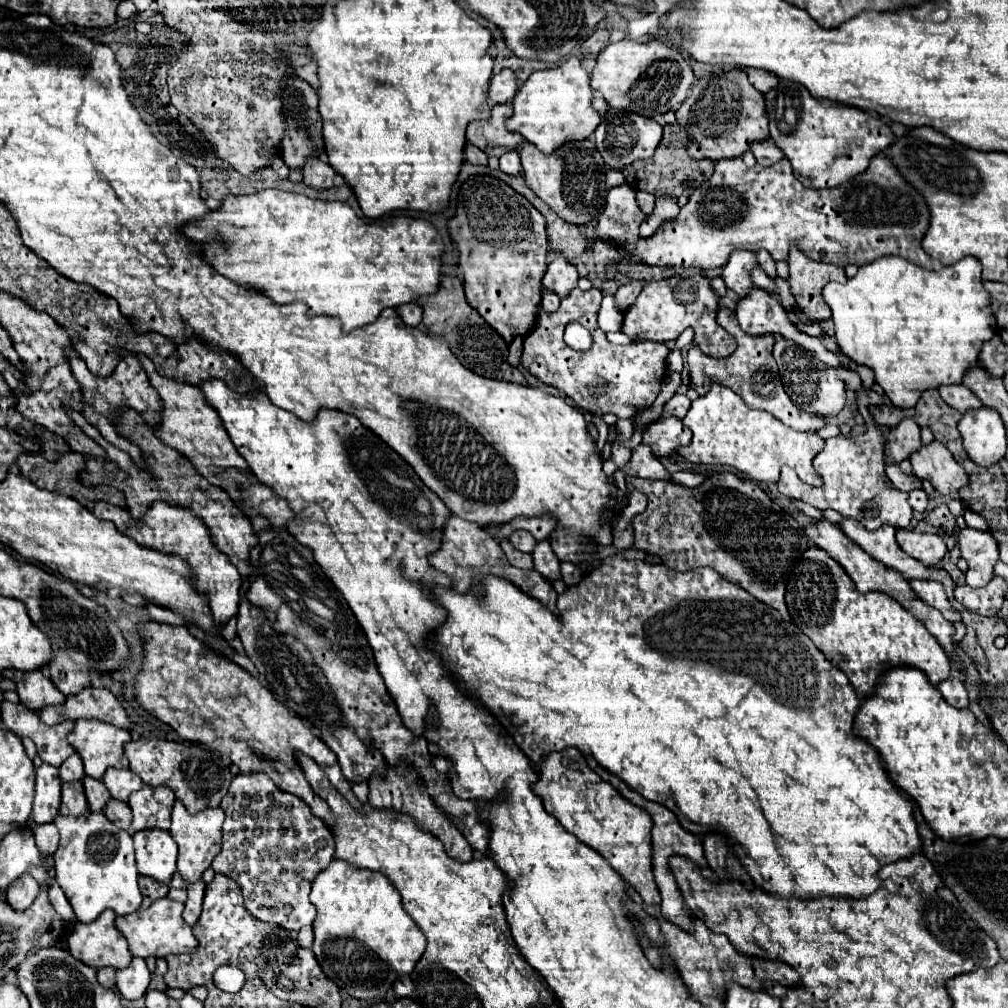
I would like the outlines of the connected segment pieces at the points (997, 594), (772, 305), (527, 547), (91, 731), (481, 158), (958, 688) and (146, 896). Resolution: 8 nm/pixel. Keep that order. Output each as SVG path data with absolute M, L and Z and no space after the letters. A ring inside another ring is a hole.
M993 577L985 589L969 589L969 585L955 589L955 599L965 609L985 617L999 615L1003 605L1003 595L1005 595L1003 577Z
M753 289L745 299L741 299L739 301L739 305L737 305L737 319L739 319L739 325L741 325L741 329L743 331L747 331L749 335L775 335L775 333L779 333L779 335L783 335L785 339L793 339L795 343L801 343L803 347L807 347L811 353L815 353L825 365L829 365L831 369L835 369L837 371L837 375L845 381L845 385L849 387L849 389L853 389L853 391L857 391L859 387L861 387L861 379L859 379L859 375L855 373L855 371L849 371L849 369L845 369L841 363L839 363L839 359L837 359L837 355L833 355L831 351L827 351L825 347L823 347L823 341L819 341L817 337L807 337L805 333L799 333L797 329L795 329L795 325L787 319L787 313L783 311L783 307L781 307L781 303L773 297L773 295L769 295L767 291L763 291L763 289Z
M513 531L513 535L509 537L509 541L521 553L533 553L533 549L537 545L535 537L529 531Z
M79 719L75 721L75 729L67 739L83 759L87 777L101 779L109 767L129 767L123 753L123 745L131 741L127 729L119 729L99 719Z
M473 145L465 147L465 159L469 163L475 163L475 165L487 165L487 155L483 155L483 151L479 147L473 147Z
M945 679L943 683L939 683L939 691L947 699L947 703L957 709L965 709L969 705L967 689L959 679Z
M141 877L141 893L143 893L143 903L141 903L141 907L149 907L149 903L165 897L167 891L169 891L167 885L157 883L157 881L149 879L149 877Z

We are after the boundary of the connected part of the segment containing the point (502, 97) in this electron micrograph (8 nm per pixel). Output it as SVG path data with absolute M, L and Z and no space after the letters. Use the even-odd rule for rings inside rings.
M503 69L501 73L491 77L491 87L489 87L489 105L499 105L499 103L511 103L517 91L517 79L511 69Z

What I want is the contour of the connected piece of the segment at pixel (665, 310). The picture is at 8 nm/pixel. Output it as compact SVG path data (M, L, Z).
M699 273L693 277L681 275L681 289L671 289L667 281L653 281L647 283L631 311L625 313L625 321L621 331L631 337L631 341L655 341L655 343L667 343L675 341L683 329L691 327L695 331L693 343L709 357L721 359L725 355L731 355L737 347L735 339L715 321L717 309L719 309L719 295L713 291L711 281Z

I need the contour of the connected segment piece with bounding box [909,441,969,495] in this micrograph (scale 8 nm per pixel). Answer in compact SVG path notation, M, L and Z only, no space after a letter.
M939 441L921 447L917 453L911 455L909 461L913 465L913 475L931 481L931 485L941 495L957 493L961 487L969 483L963 467L959 467L959 463L953 459L947 447L943 447L943 443Z

